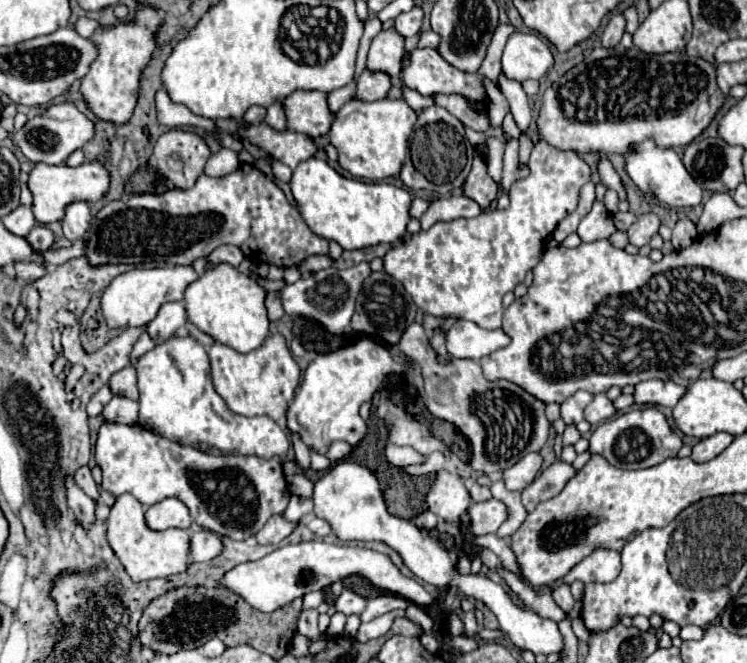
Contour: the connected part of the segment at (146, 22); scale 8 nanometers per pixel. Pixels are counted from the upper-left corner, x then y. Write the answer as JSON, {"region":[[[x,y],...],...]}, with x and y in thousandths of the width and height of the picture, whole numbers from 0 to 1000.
{"region":[[[193,9],[185,15],[182,30],[177,36],[161,36],[153,42],[134,42],[126,48],[123,60],[131,66],[134,81],[126,90],[120,109],[110,118],[110,142],[129,175],[137,181],[166,187],[174,181],[182,151],[185,151],[185,133],[187,133],[187,109],[198,97],[201,81],[209,69],[206,63],[206,45],[217,33],[217,18],[206,15],[201,9]]]}

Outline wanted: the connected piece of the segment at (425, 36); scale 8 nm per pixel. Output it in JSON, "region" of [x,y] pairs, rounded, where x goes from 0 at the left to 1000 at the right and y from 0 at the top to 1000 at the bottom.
{"region":[[[580,47],[565,48],[560,60],[560,72],[586,72],[589,54]]]}

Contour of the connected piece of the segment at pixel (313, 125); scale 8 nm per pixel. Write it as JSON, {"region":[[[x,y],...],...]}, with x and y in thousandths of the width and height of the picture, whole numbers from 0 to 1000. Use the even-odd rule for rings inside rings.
{"region":[[[394,139],[380,151],[386,193],[394,199],[412,202],[418,208],[442,199],[450,172],[439,163],[436,142],[431,139]]]}

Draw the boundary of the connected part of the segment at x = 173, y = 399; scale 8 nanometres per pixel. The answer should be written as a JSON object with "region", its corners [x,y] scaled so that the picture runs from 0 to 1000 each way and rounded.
{"region":[[[228,510],[201,531],[185,549],[185,588],[187,588],[187,630],[185,640],[222,658],[246,673],[265,676],[278,685],[329,685],[386,694],[388,658],[359,627],[321,627],[313,624],[303,606],[286,591],[281,567],[281,540],[268,516],[260,510]]]}

